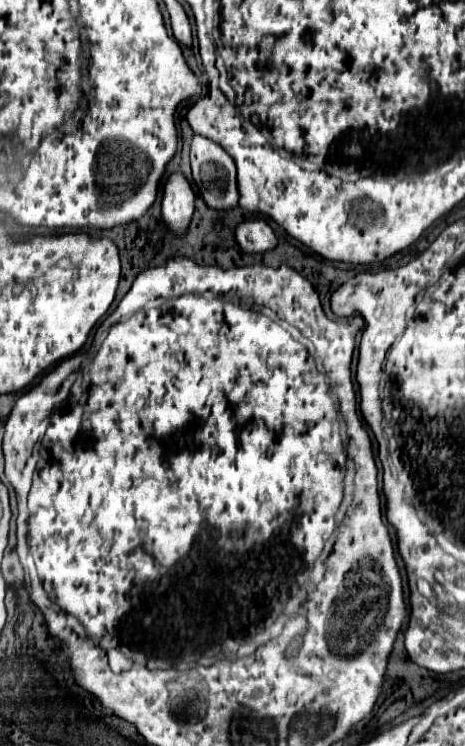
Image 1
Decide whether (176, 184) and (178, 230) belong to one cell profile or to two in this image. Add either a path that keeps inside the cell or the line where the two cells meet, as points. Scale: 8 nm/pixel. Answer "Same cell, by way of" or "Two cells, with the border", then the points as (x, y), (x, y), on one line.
Same cell, by way of (177, 207)

